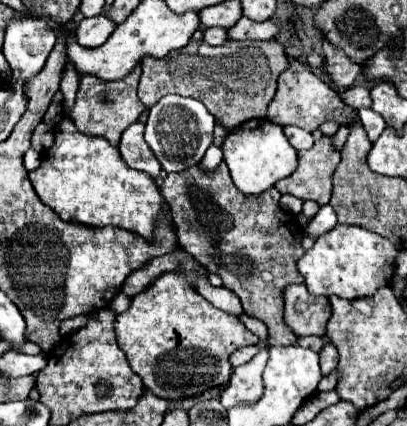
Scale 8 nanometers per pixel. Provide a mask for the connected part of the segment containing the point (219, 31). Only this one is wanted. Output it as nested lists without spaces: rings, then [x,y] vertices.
[[[211,27],[211,29],[205,29],[203,41],[207,41],[209,45],[223,45],[223,43],[227,41],[227,29],[223,29],[223,27]]]

